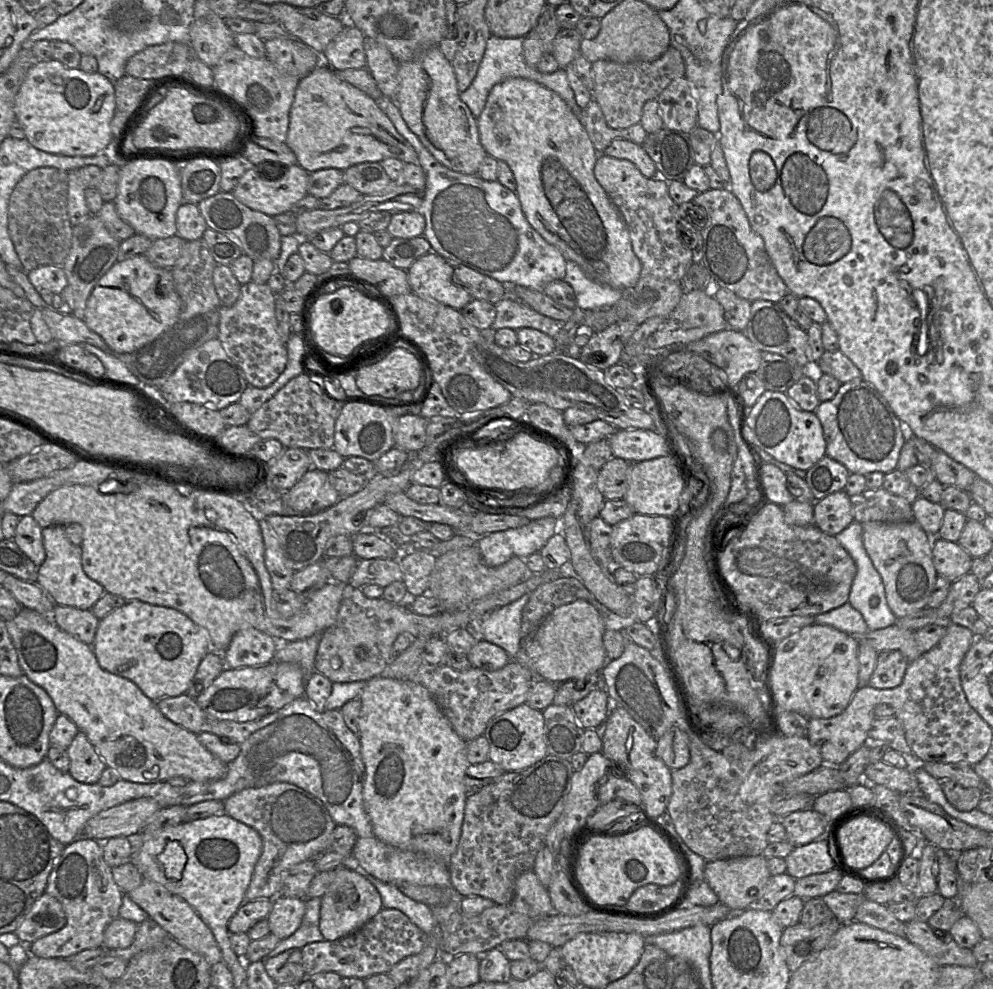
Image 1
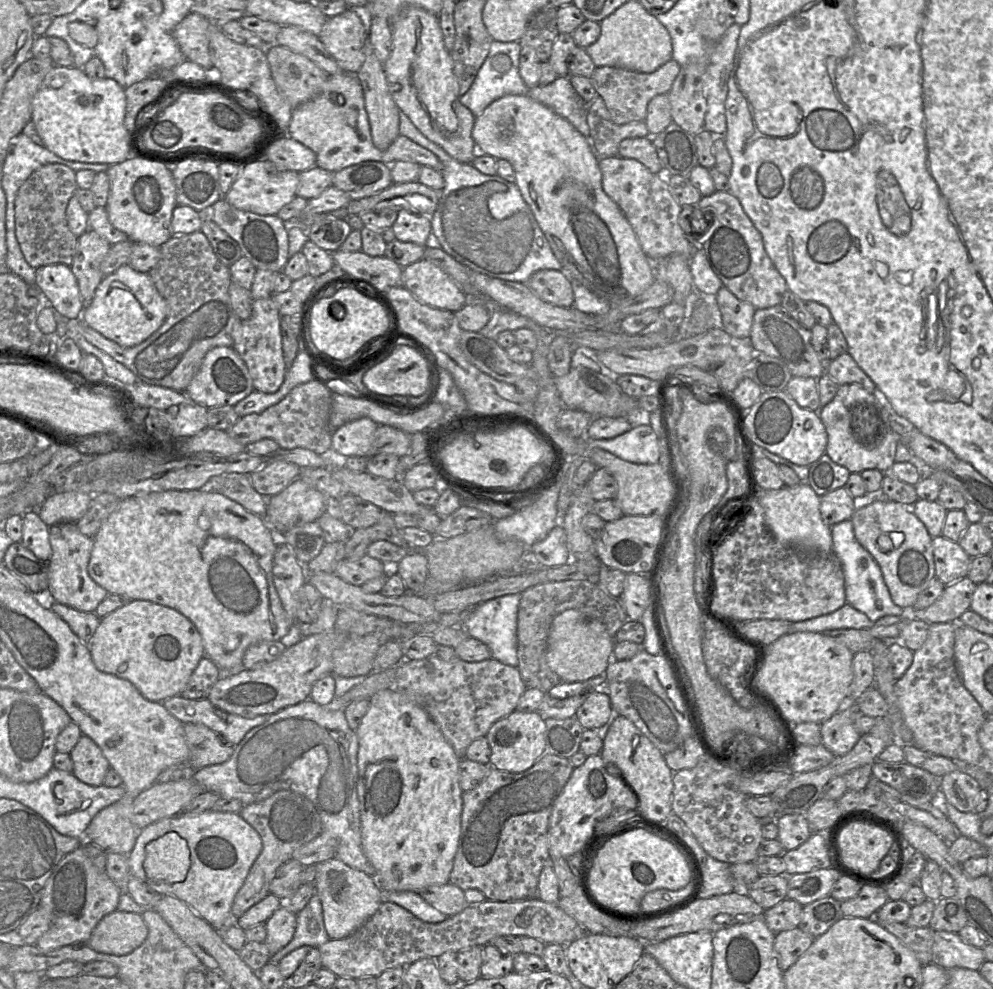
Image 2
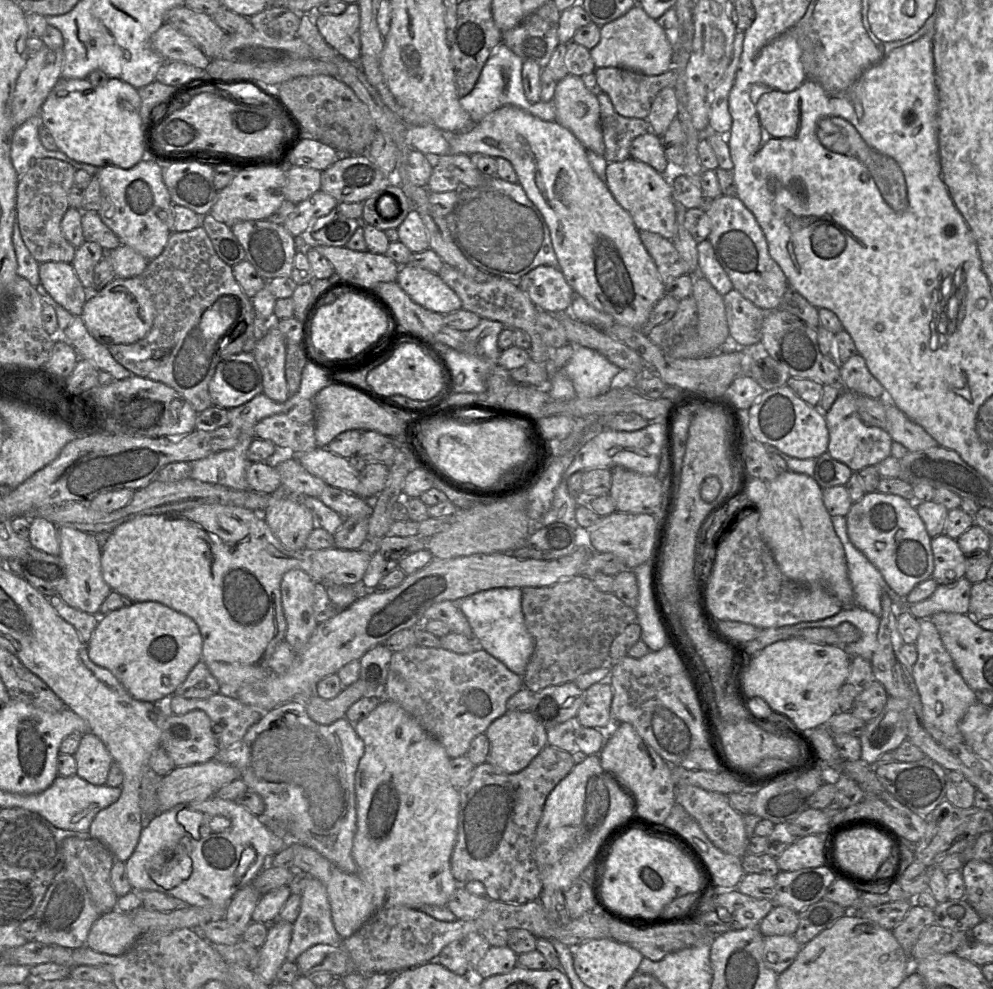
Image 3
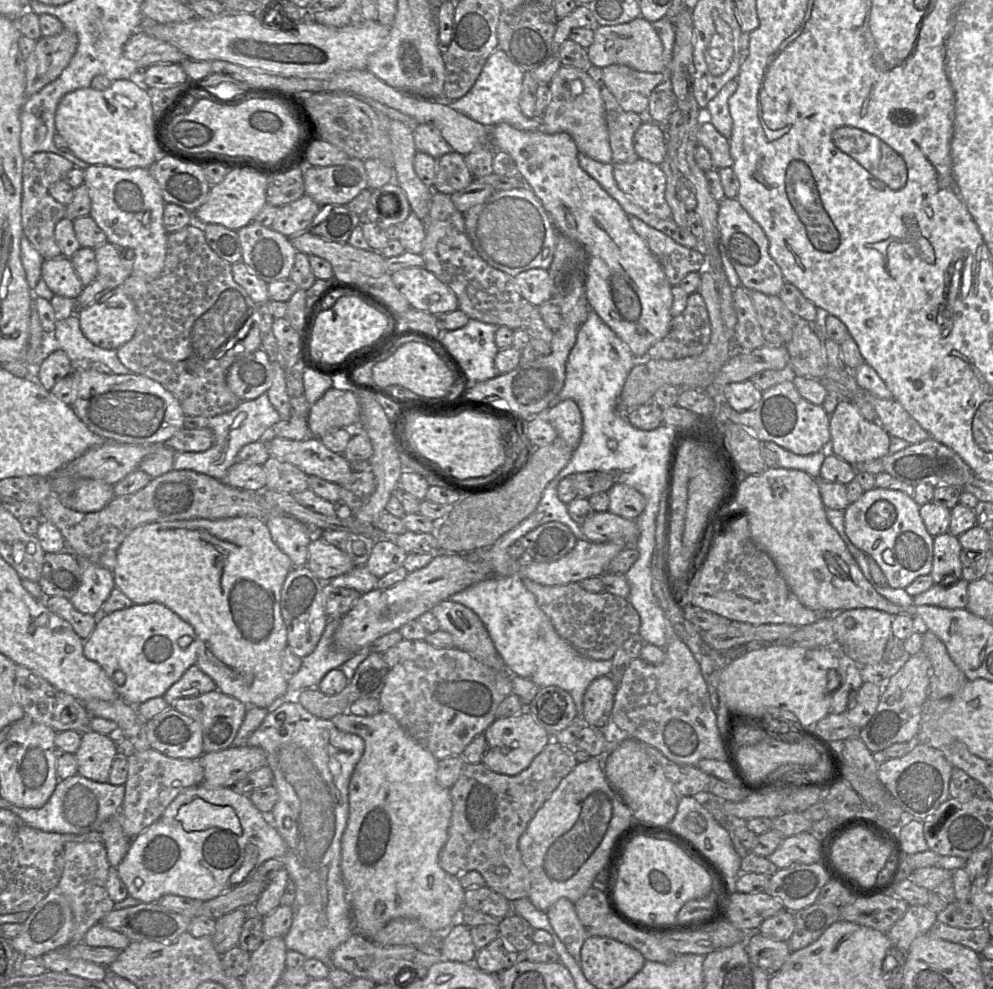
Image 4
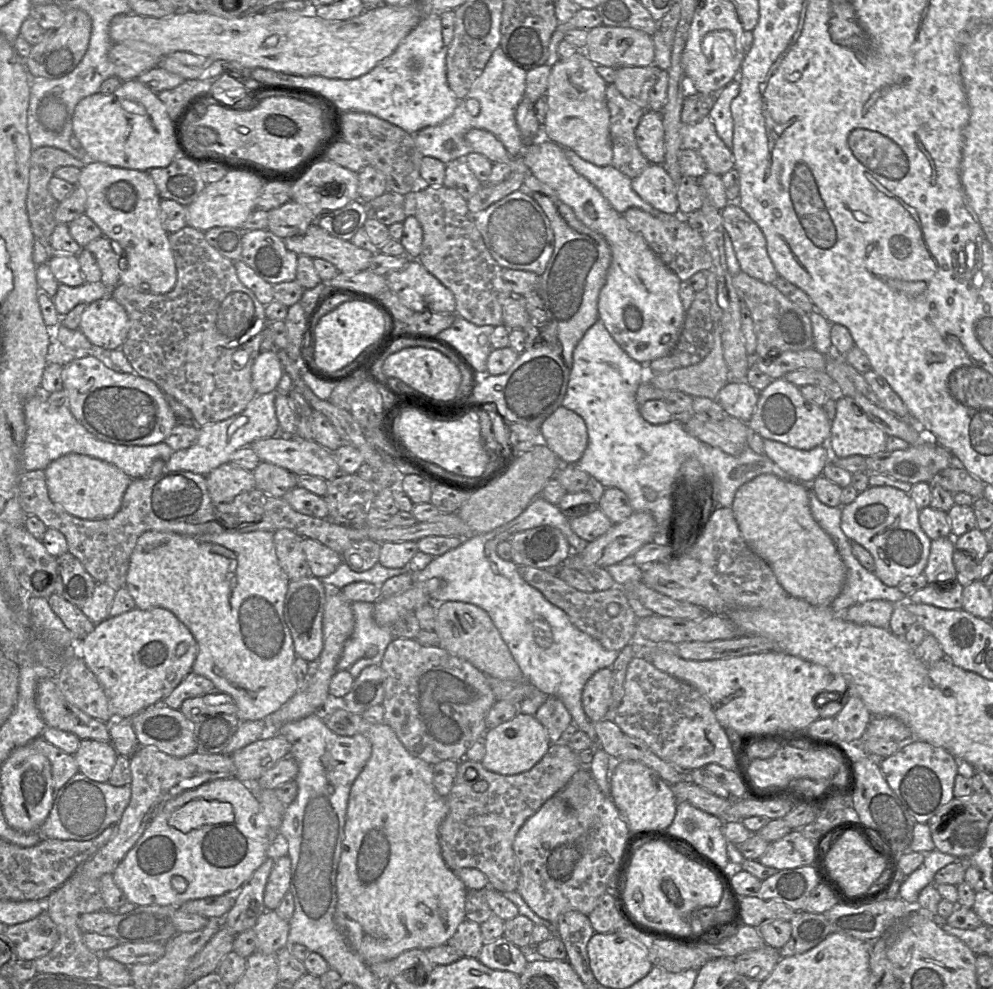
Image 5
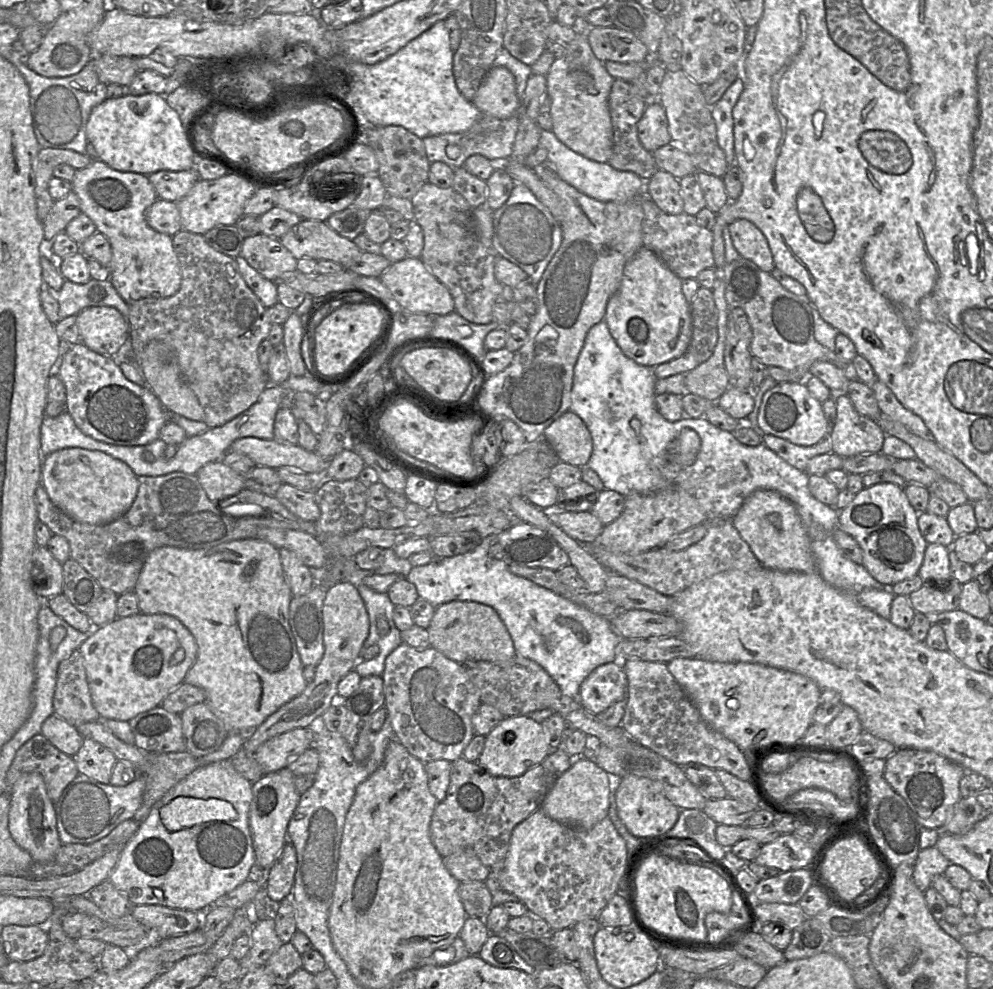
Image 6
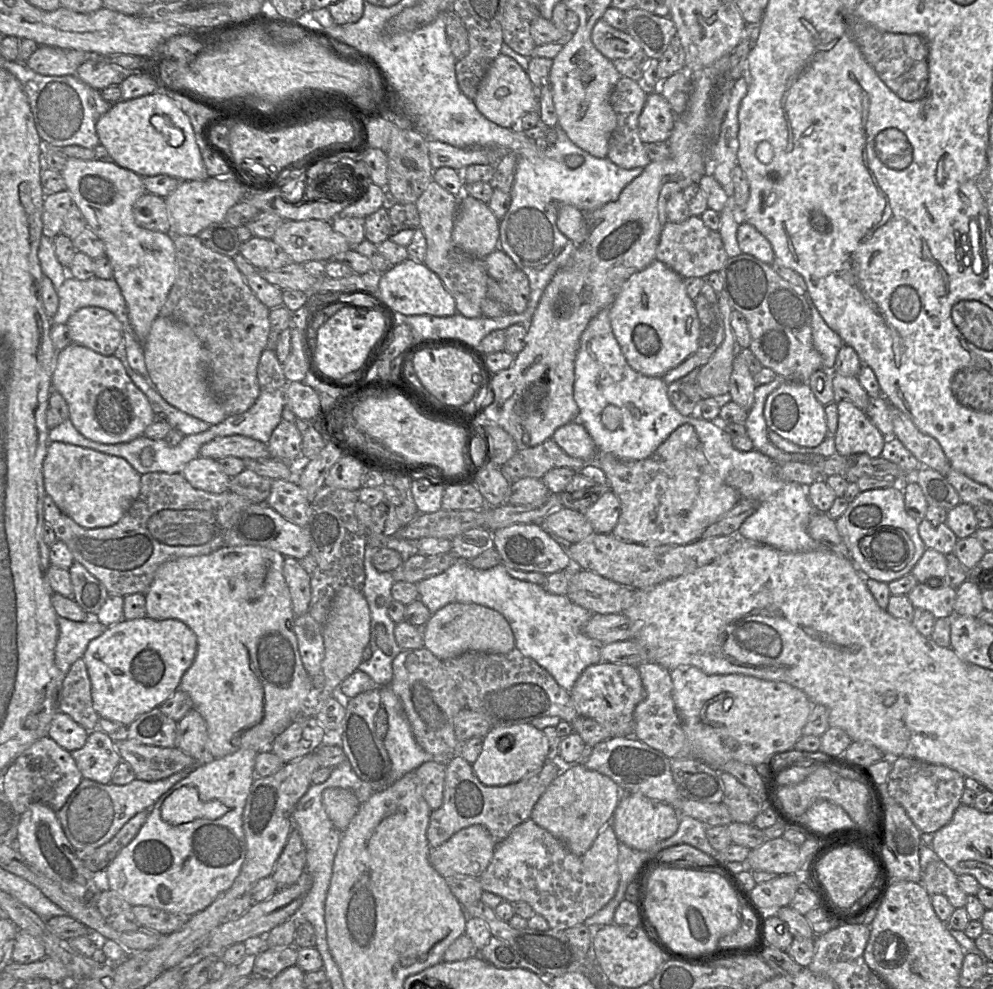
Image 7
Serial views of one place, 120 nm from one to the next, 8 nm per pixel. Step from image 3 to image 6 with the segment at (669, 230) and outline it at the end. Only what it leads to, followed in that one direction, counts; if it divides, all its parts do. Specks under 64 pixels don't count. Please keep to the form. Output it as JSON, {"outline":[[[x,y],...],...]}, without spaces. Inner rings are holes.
{"outline":[[[657,170],[645,181],[645,190],[659,209],[671,215],[684,213],[679,179],[668,172]]]}

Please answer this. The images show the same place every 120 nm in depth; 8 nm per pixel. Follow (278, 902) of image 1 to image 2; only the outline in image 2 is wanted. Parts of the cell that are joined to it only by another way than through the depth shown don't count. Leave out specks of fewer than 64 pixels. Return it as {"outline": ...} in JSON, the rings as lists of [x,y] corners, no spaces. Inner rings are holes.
{"outline":[[[282,904],[266,921],[267,937],[264,941],[270,958],[284,948],[293,938],[297,925],[297,914]]]}

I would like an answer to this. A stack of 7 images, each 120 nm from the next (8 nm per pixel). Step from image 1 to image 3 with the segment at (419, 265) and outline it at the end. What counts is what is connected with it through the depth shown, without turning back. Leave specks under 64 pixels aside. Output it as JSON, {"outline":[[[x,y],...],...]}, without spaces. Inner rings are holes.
{"outline":[[[400,266],[396,282],[417,304],[442,315],[462,309],[462,301],[435,272]]]}

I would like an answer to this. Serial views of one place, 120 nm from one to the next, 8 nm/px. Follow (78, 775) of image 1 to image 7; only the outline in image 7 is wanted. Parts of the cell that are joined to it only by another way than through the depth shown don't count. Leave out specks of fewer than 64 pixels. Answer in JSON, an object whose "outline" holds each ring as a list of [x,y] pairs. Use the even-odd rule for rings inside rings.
{"outline":[[[99,729],[89,731],[85,745],[70,753],[83,778],[101,784],[111,783],[113,773],[122,761],[114,737]]]}

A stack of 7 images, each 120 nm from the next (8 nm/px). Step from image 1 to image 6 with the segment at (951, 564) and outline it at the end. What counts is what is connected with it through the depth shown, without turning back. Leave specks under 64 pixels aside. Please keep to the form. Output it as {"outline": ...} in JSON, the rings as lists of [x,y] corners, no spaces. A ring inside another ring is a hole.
{"outline":[[[928,543],[923,563],[918,573],[924,584],[942,586],[943,584],[941,583],[949,583],[951,581],[949,552],[949,547]]]}

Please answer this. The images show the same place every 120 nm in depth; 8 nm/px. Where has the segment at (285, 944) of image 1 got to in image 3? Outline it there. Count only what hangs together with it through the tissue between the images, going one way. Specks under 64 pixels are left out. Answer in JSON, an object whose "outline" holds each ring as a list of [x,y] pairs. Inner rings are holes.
{"outline":[[[308,877],[301,894],[300,913],[293,923],[292,937],[286,961],[295,962],[314,945],[340,945],[343,939],[337,933],[325,886],[316,878]]]}

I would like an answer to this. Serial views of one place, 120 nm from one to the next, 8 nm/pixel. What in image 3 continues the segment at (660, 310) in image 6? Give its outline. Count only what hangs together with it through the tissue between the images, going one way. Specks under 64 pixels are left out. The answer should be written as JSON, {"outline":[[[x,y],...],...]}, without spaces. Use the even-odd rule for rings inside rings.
{"outline":[[[506,105],[488,114],[465,133],[447,134],[447,141],[450,145],[450,153],[453,154],[483,154],[491,157],[503,157],[510,161],[517,173],[518,183],[522,185],[529,199],[539,208],[547,222],[559,269],[576,294],[584,297],[596,309],[610,314],[618,324],[634,329],[643,329],[645,327],[655,304],[665,295],[665,285],[661,281],[653,258],[641,241],[639,230],[635,226],[631,215],[616,201],[606,183],[593,170],[587,157],[587,149],[570,130],[556,121],[544,121],[517,106]]]}

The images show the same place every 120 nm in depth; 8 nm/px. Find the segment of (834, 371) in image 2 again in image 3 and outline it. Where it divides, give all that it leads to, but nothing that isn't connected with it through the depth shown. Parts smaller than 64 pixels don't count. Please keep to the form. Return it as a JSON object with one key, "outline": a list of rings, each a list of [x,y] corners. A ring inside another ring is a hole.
{"outline":[[[855,354],[840,365],[840,385],[857,394],[884,399],[886,390],[869,371],[864,358]]]}

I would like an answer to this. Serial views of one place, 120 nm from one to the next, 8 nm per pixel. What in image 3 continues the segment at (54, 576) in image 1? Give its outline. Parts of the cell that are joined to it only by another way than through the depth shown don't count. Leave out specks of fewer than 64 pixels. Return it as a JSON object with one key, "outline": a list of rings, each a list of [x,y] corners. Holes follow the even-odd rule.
{"outline":[[[57,526],[60,543],[59,557],[65,564],[66,581],[58,596],[70,607],[98,615],[105,598],[112,591],[101,570],[101,547],[96,534],[86,533],[69,526]]]}

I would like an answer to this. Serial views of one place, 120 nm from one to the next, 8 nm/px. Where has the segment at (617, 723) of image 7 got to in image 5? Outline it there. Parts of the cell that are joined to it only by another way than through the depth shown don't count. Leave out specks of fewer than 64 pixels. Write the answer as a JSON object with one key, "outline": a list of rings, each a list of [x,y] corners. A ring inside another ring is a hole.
{"outline":[[[610,668],[596,671],[587,681],[582,692],[582,707],[591,722],[610,716],[613,673]]]}

